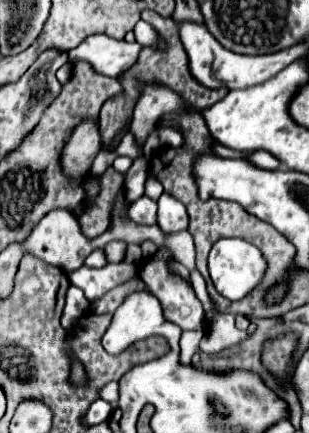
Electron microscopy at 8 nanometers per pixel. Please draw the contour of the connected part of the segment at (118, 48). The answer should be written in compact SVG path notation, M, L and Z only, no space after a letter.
M88 36L80 46L68 52L70 60L84 60L94 66L96 72L118 78L128 70L142 50L138 42L114 40L110 36Z

